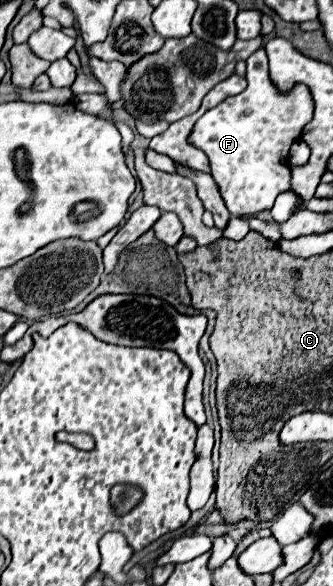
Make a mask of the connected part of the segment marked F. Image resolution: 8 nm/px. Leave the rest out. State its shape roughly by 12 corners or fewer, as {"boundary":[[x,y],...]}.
{"boundary":[[267,54],[249,86],[207,110],[191,144],[231,216],[289,190],[289,148],[313,94],[279,92]]}

